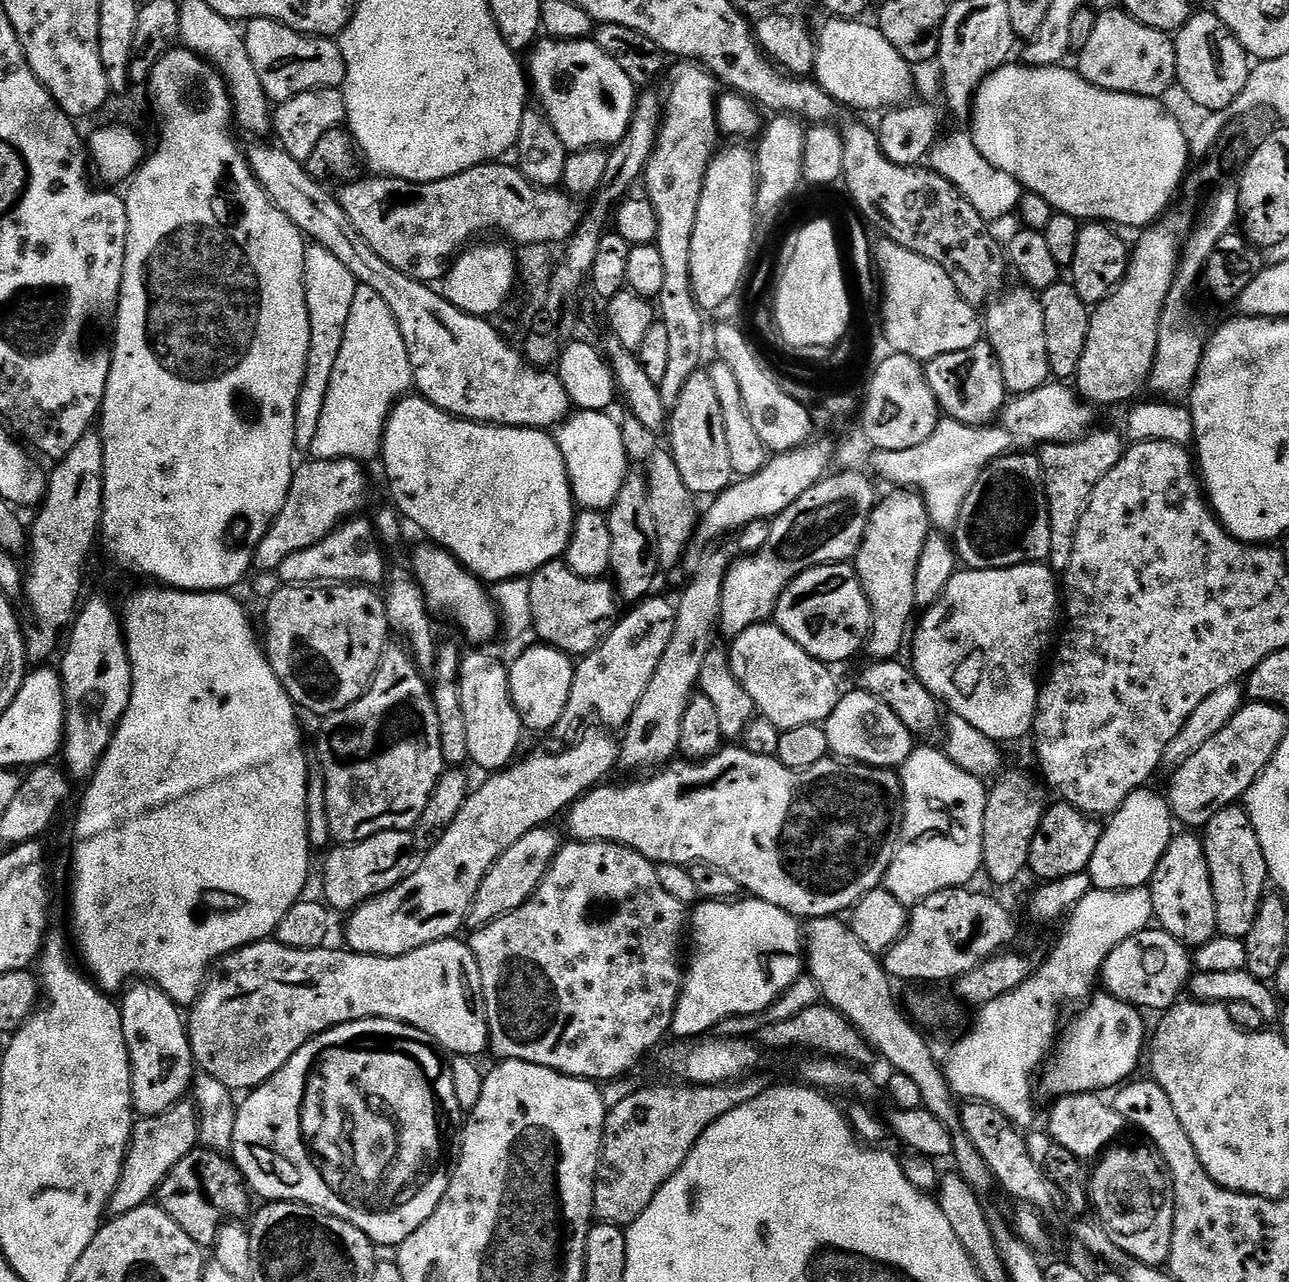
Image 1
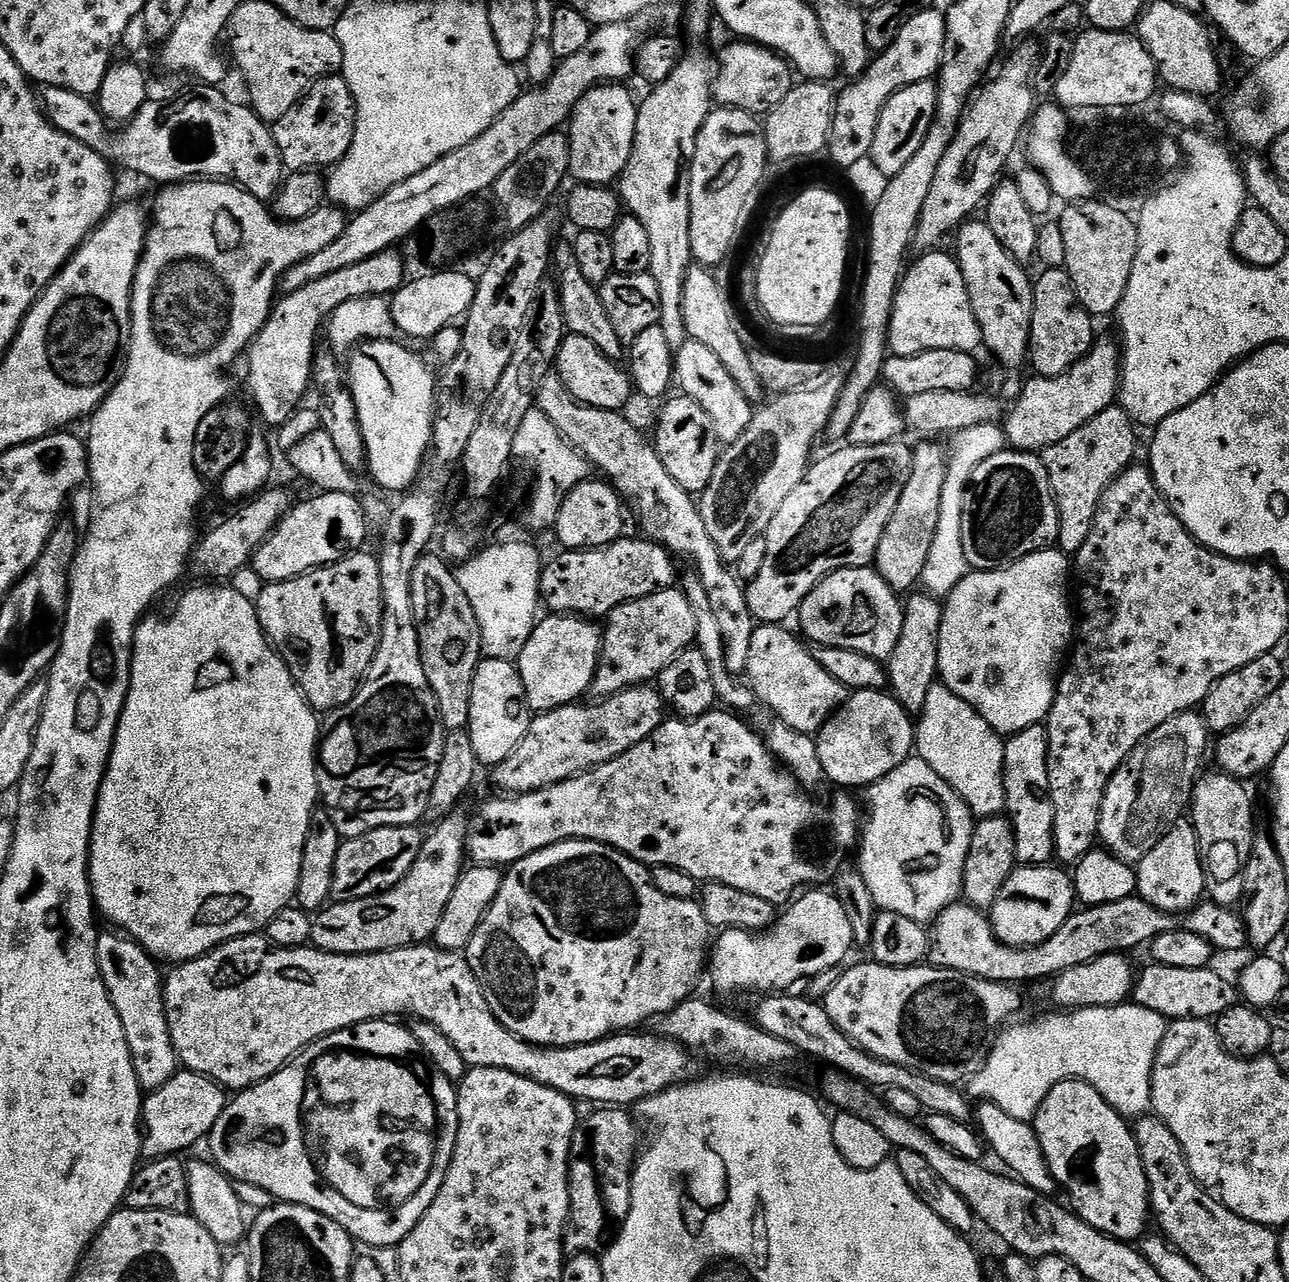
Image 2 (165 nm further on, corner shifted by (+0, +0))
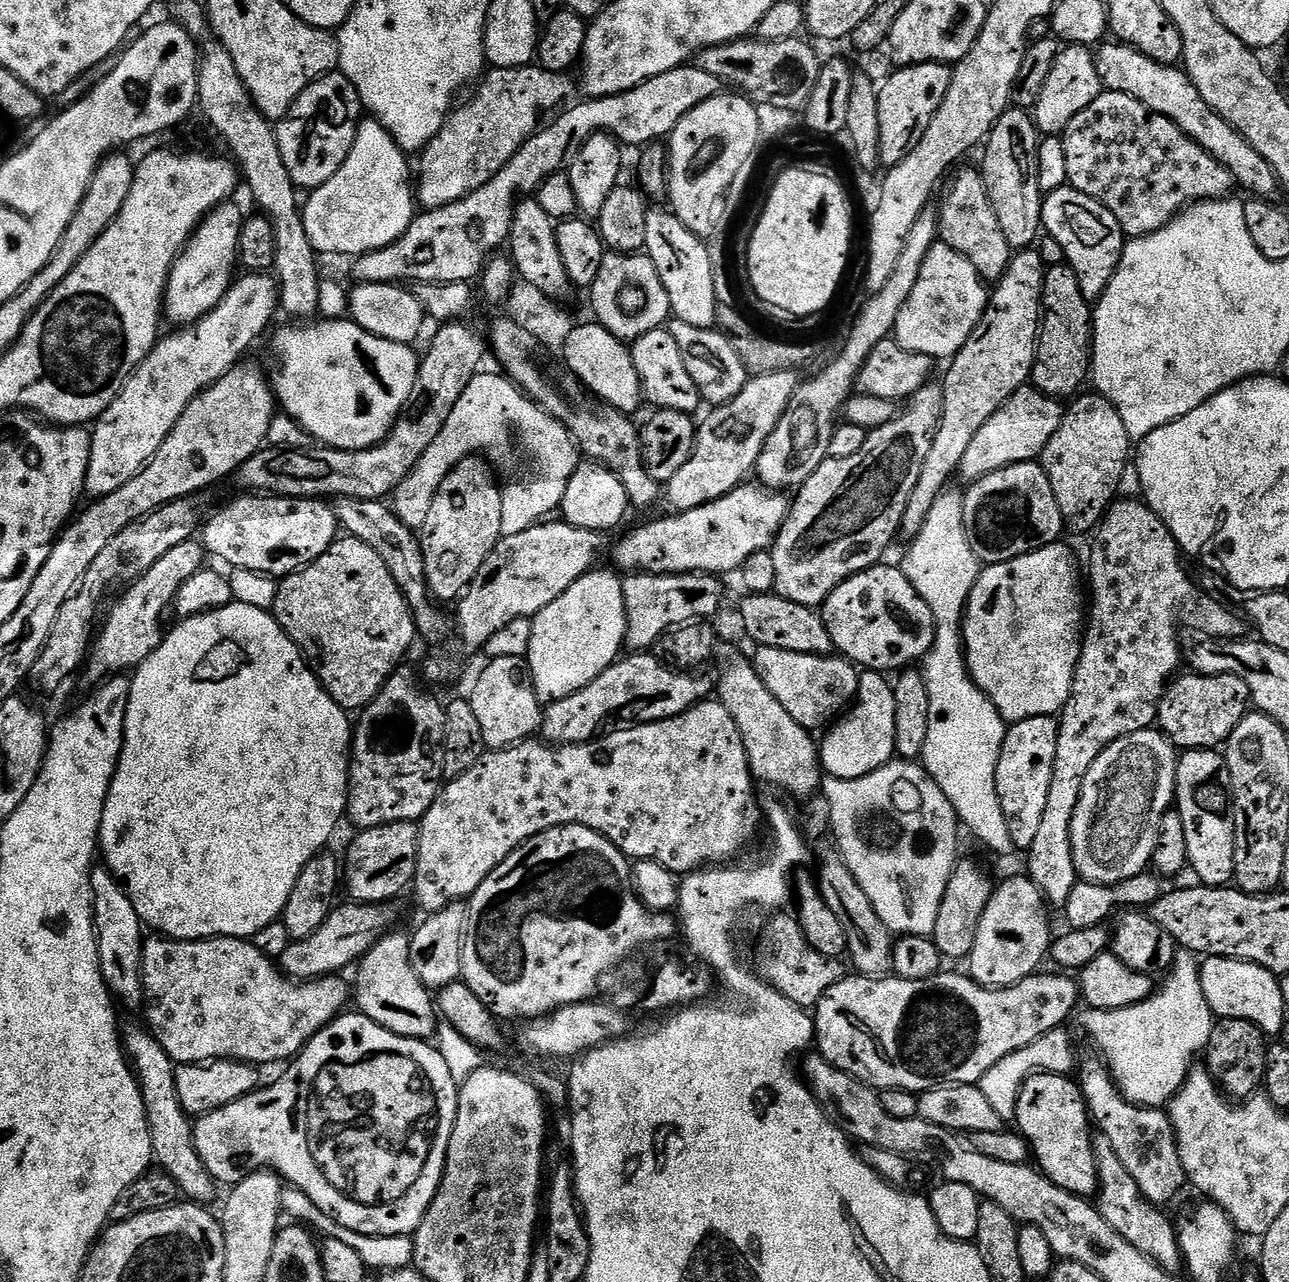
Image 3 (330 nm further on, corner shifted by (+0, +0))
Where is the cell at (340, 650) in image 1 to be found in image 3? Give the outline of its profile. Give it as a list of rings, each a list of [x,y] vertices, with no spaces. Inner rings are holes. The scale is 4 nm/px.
[[[349,535],[335,540],[326,554],[319,556],[312,564],[283,577],[270,611],[282,630],[286,630],[289,638],[298,645],[312,673],[319,678],[330,698],[334,698],[334,702],[345,710],[364,709],[380,693],[392,673],[403,665],[400,663],[404,655],[418,640],[408,600],[398,582],[394,582],[390,570],[386,570],[386,562],[382,562],[382,558],[378,558],[378,554],[374,554],[366,542],[358,542]]]

